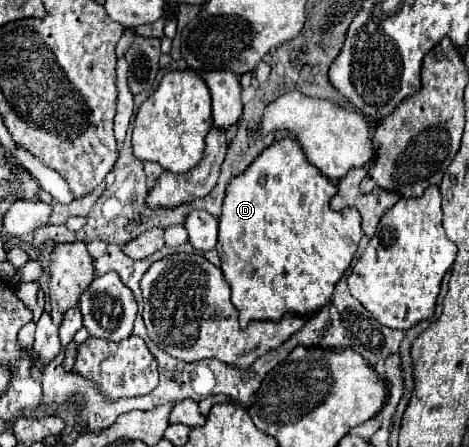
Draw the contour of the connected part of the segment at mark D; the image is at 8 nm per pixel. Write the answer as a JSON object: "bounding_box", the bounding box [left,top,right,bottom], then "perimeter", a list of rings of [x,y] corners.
{"bounding_box":[217,137,363,329],"perimeter":[[[289,137],[265,147],[243,175],[229,181],[227,195],[223,199],[223,213],[219,217],[217,251],[221,255],[221,271],[231,287],[231,301],[239,309],[239,323],[243,329],[251,321],[279,321],[285,313],[313,315],[329,303],[333,287],[351,265],[363,235],[357,209],[331,209],[329,201],[335,193],[335,183],[321,175],[321,171],[307,161],[301,145]]]}

